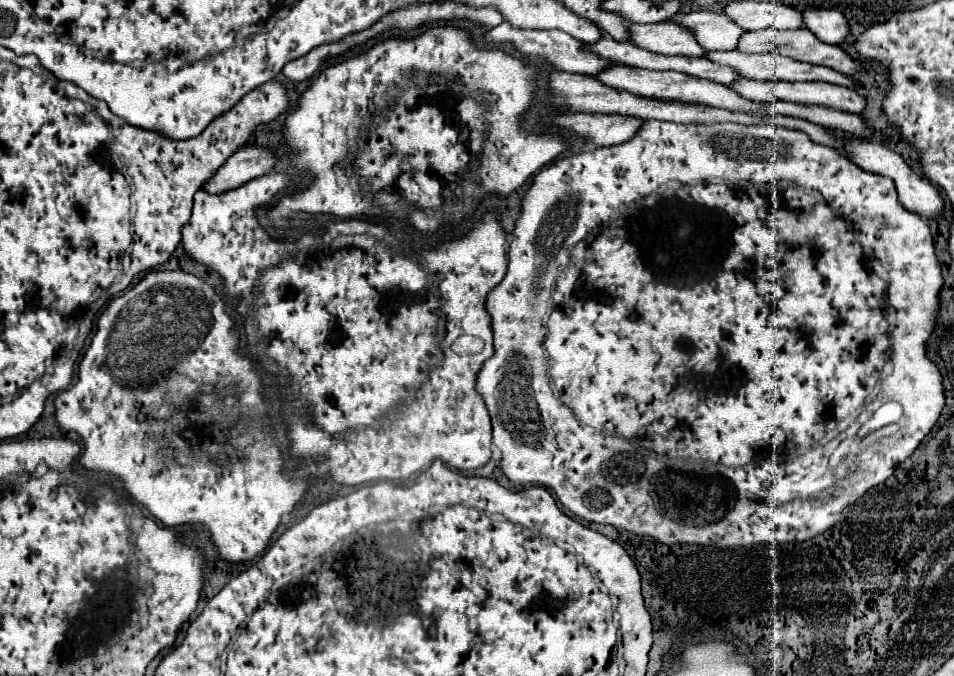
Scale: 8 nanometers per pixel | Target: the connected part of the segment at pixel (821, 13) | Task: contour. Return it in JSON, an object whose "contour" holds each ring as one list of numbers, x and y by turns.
{"contour":[[835,9,803,11,803,27,815,33,817,39,821,39,823,43,841,43,849,33,845,17]]}

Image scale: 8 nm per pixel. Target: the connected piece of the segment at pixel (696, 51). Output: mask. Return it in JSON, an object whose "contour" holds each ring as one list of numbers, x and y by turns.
{"contour":[[653,23,653,25,631,25,629,41,633,45,659,53,659,55,689,55,703,57,705,49,695,41,693,33,685,31,677,23]]}

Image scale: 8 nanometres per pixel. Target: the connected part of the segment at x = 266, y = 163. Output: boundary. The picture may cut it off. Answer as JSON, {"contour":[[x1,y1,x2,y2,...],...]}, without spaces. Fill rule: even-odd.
{"contour":[[247,145,233,153,227,163,205,183,205,191,209,193,223,193,229,189,239,187,255,177,269,173,277,163,277,153,267,147]]}

